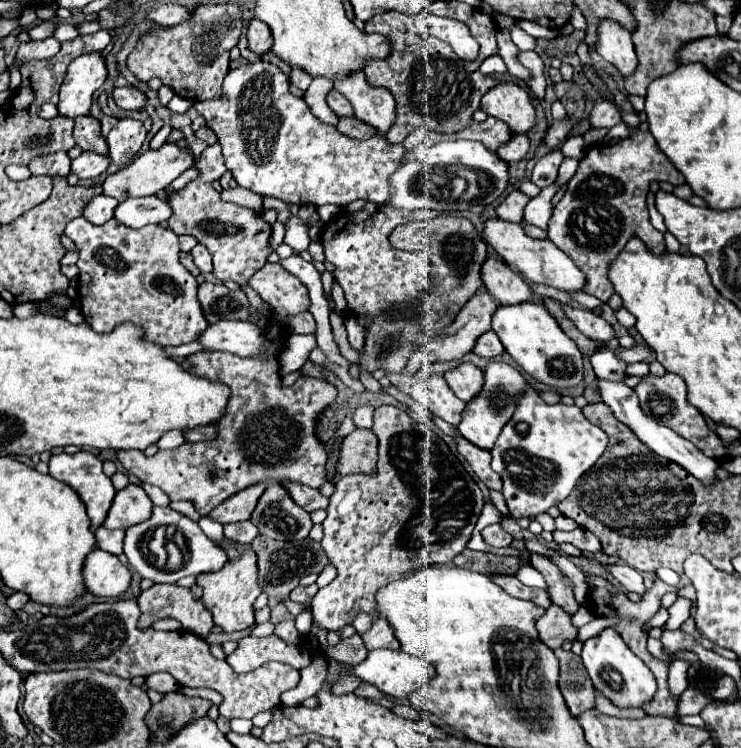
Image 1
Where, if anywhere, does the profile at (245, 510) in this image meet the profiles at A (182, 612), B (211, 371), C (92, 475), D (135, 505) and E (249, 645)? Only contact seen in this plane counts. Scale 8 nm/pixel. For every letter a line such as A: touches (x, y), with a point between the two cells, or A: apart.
A: apart
B: touches (236, 493)
C: apart
D: apart
E: apart

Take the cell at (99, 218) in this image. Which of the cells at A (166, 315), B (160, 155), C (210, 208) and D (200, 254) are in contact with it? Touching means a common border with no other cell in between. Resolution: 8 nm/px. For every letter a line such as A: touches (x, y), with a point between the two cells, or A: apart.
A: touches (93, 223)
B: touches (111, 197)
C: apart
D: apart

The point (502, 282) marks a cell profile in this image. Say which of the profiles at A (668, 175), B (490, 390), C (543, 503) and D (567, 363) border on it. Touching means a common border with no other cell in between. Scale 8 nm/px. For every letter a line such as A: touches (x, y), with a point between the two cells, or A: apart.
A: apart
B: apart
C: apart
D: touches (515, 303)

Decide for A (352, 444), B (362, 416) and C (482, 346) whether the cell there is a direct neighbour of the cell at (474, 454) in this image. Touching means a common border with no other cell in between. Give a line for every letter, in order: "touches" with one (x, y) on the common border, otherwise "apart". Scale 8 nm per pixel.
A: apart
B: apart
C: apart

